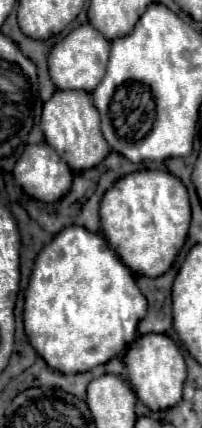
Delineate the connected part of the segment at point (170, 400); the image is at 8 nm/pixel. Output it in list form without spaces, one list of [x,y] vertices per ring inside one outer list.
[[[166,334],[140,336],[130,346],[124,362],[128,368],[128,378],[130,378],[132,390],[142,400],[142,404],[146,408],[150,408],[152,412],[172,408],[182,400],[182,388],[184,388],[184,380],[186,380],[186,364],[184,364],[184,358],[182,358],[178,346],[174,344],[174,340],[168,338]]]

